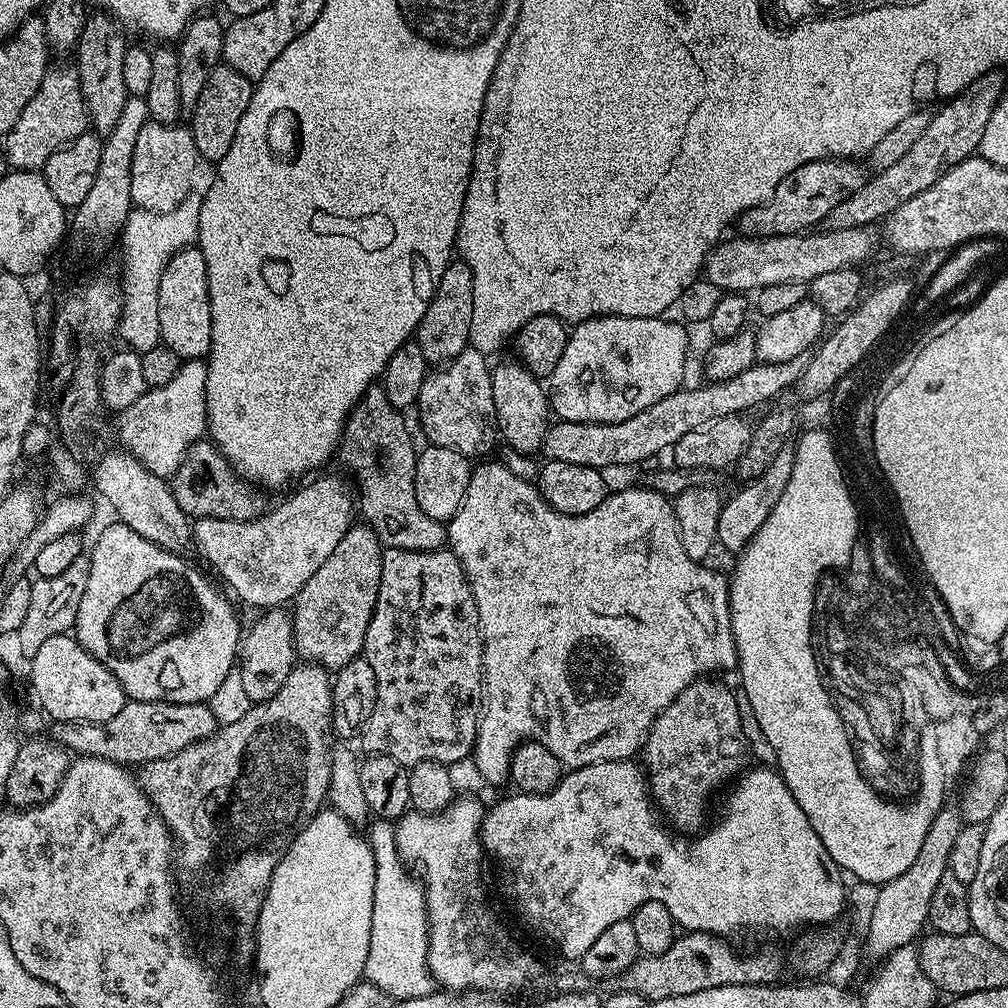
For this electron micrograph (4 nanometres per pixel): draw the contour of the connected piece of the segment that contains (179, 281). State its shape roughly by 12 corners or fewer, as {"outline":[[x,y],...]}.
{"outline":[[172,255],[158,282],[163,347],[207,357],[212,337],[206,258]]}

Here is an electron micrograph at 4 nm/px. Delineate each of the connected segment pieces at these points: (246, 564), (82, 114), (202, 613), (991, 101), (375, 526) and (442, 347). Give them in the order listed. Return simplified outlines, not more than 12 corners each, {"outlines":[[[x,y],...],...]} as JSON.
{"outlines":[[[316,480],[255,520],[202,518],[195,551],[256,610],[295,601],[353,527]],[[45,73],[3,137],[9,169],[40,172],[89,131],[80,75]],[[112,522],[74,635],[128,700],[203,704],[237,663],[231,602]],[[1000,68],[941,103],[894,166],[822,221],[887,221],[973,155],[1004,92]],[[373,386],[348,413],[338,460],[385,549],[435,552],[446,528],[418,506],[418,448]],[[446,266],[416,328],[429,365],[469,347],[474,274]]]}

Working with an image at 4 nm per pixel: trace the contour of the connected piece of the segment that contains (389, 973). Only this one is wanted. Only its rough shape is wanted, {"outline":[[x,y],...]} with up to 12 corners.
{"outline":[[373,821],[364,976],[393,999],[429,996],[423,883]]}

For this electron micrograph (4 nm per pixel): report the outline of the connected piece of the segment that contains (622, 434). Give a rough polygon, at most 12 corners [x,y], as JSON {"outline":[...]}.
{"outline":[[809,357],[757,362],[622,422],[560,420],[543,455],[601,470],[667,453],[690,430],[791,389]]}

